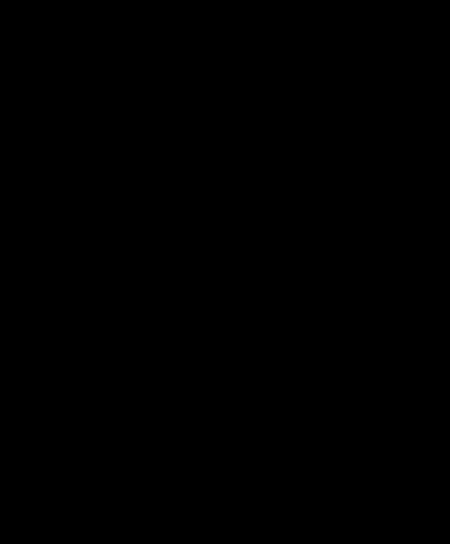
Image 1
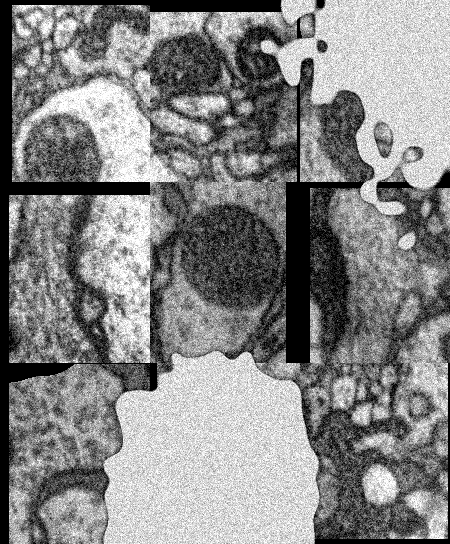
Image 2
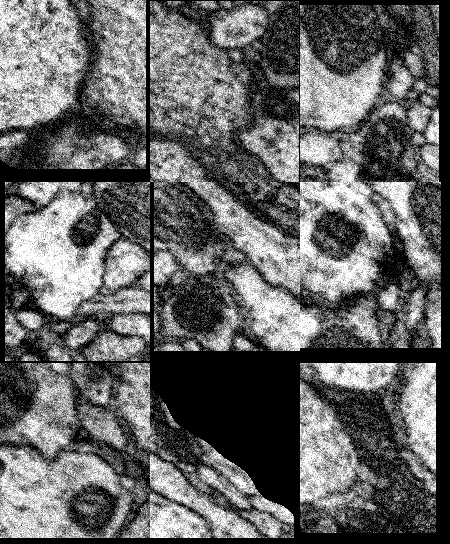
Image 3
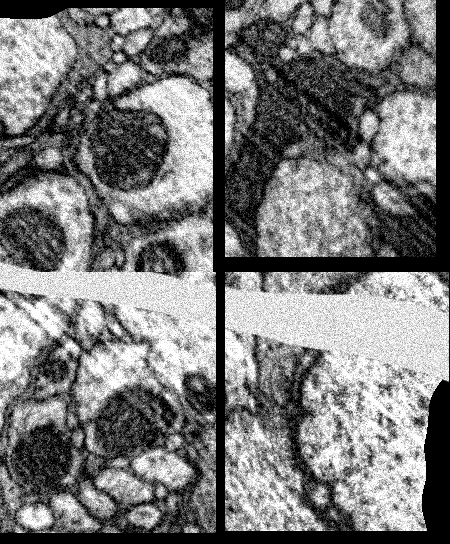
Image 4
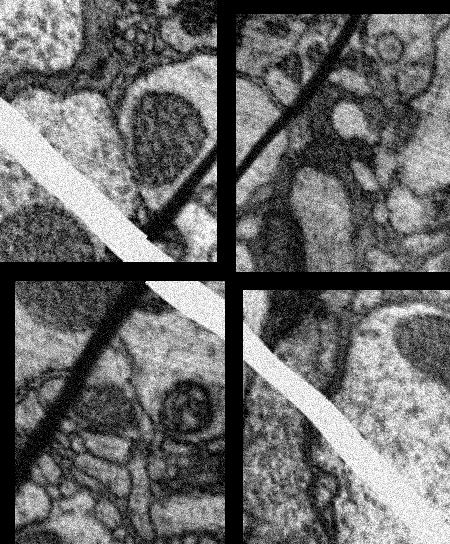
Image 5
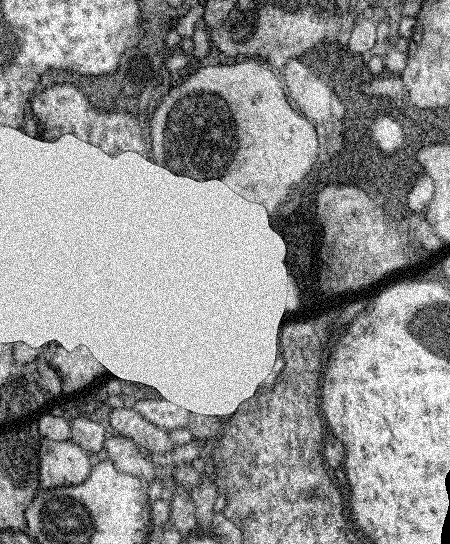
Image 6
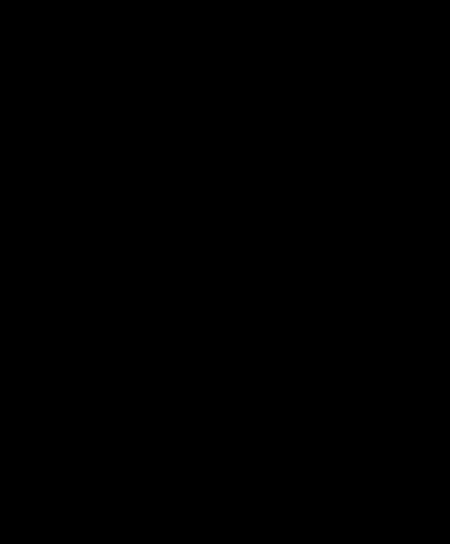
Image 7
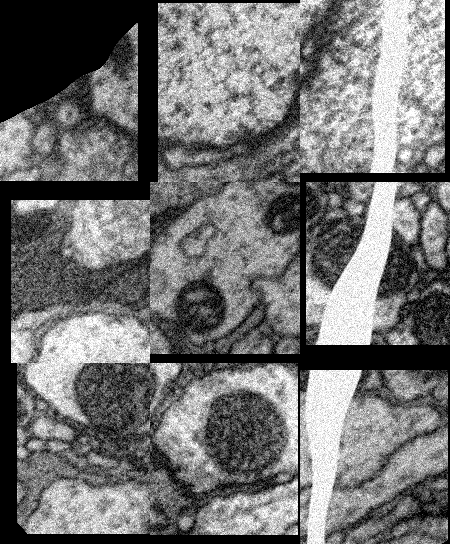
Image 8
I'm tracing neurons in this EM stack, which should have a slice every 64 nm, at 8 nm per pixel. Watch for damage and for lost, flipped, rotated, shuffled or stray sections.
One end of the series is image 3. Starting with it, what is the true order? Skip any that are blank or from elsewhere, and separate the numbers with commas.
3, 4, 8, 6, 2, 5

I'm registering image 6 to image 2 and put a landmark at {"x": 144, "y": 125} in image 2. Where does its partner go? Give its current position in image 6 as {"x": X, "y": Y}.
{"x": 288, "y": 113}

